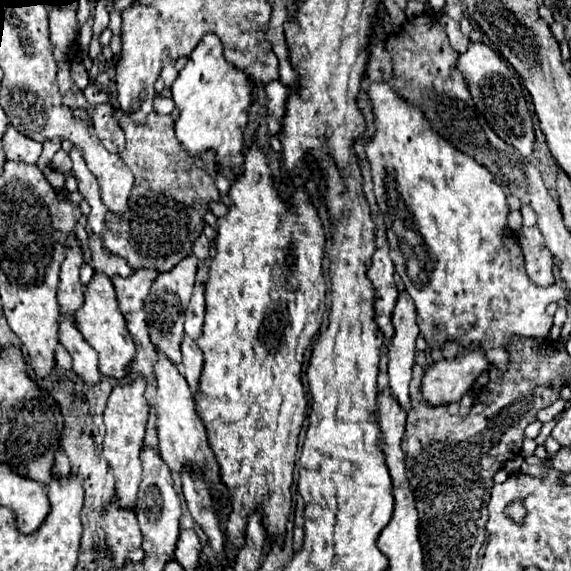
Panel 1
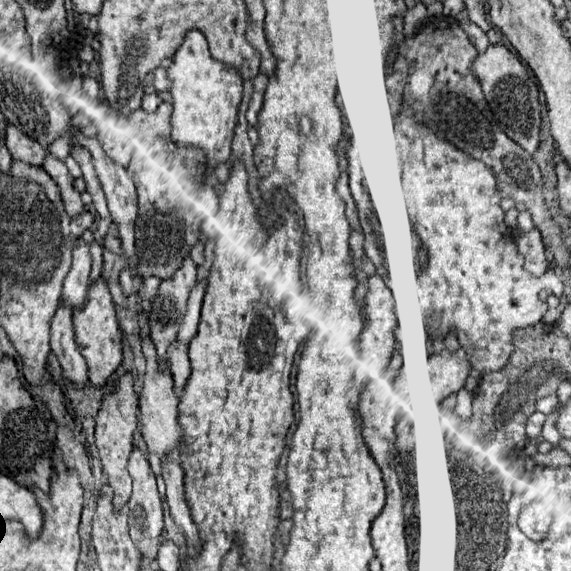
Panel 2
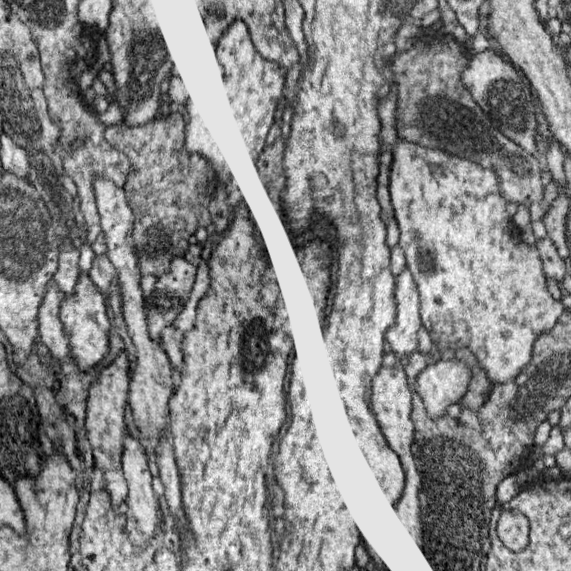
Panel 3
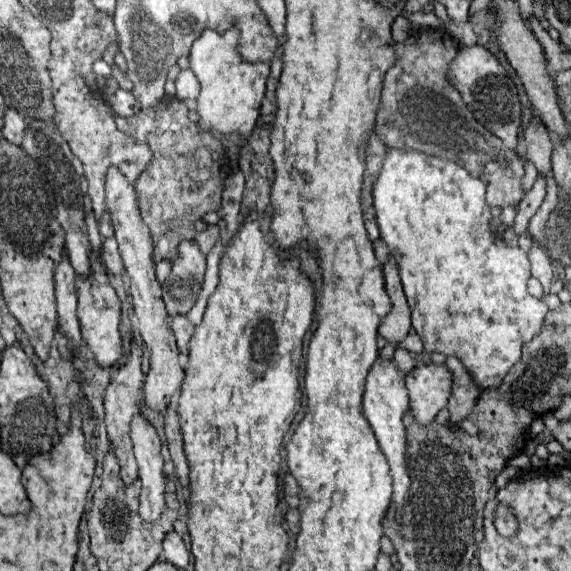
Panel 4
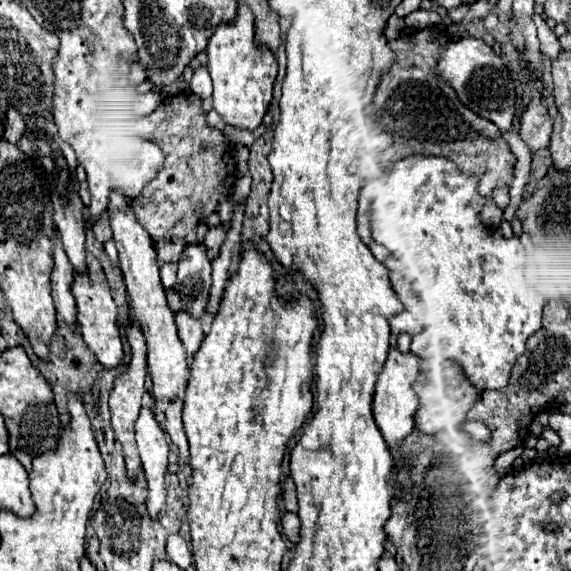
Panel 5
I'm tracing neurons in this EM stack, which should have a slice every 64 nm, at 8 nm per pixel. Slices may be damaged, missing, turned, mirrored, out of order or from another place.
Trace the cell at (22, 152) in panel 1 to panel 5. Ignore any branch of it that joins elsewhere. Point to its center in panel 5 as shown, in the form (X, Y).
(14, 122)

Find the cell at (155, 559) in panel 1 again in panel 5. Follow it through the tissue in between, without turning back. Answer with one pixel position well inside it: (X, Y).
(153, 448)

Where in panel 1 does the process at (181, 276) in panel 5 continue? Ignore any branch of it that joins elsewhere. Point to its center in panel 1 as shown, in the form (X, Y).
(170, 295)

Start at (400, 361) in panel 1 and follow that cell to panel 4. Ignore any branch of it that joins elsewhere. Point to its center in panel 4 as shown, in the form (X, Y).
(396, 327)

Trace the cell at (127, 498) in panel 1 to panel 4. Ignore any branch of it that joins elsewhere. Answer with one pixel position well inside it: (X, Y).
(121, 404)

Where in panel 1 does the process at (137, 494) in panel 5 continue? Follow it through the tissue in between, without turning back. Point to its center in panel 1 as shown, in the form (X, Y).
(123, 535)

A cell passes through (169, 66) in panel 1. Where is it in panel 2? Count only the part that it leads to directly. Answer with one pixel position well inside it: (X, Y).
(162, 80)

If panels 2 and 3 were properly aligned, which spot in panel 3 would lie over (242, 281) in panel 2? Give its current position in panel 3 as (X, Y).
(237, 285)

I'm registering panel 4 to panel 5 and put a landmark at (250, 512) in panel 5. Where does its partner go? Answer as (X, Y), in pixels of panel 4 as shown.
(248, 506)

